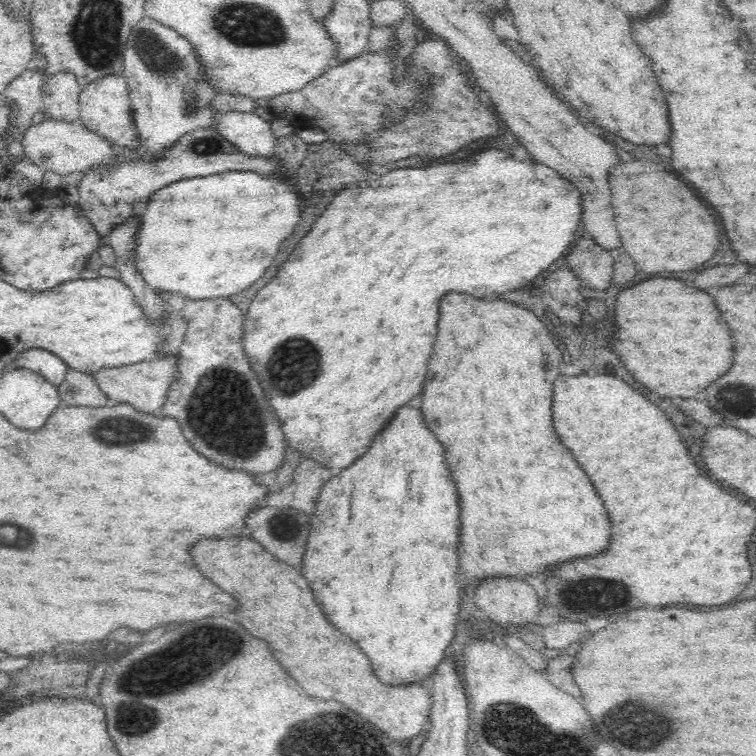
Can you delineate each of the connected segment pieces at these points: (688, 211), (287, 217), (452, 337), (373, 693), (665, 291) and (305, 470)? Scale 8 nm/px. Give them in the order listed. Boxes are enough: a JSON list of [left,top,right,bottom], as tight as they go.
[[608,168,720,274],[134,170,300,300],[422,294,610,590],[194,538,433,744],[616,276,734,398],[290,458,332,516]]

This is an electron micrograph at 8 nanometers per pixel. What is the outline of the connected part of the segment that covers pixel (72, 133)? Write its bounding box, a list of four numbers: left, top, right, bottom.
[21,117,132,177]

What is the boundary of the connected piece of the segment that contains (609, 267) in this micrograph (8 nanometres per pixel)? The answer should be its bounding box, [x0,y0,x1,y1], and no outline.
[566,236,615,292]

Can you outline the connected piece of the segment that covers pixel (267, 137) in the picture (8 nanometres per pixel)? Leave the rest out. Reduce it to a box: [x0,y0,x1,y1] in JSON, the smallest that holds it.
[212,111,277,157]

